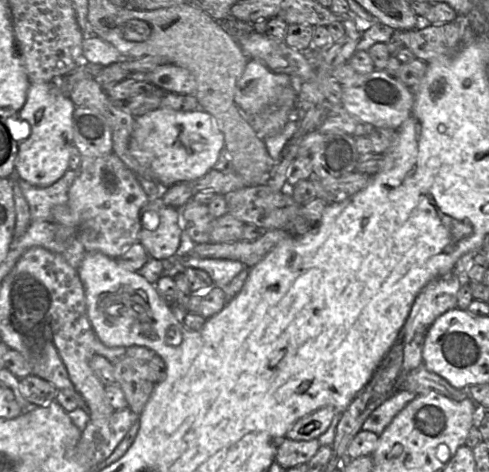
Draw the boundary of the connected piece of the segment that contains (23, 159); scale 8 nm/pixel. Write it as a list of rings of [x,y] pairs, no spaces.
[[[58,82],[31,83],[19,117],[30,126],[27,139],[19,143],[15,160],[18,177],[35,187],[45,188],[57,182],[69,170],[73,146],[73,114],[76,109]]]

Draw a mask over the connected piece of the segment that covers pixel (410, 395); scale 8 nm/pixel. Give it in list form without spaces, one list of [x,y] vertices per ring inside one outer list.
[[[404,389],[398,390],[369,415],[362,430],[372,431],[380,436],[393,418],[416,396],[417,394]]]

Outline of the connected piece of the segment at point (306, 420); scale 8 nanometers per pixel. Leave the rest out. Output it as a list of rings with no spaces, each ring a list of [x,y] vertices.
[[[322,407],[300,418],[286,433],[286,438],[309,441],[317,439],[330,426],[336,410],[332,407]]]

